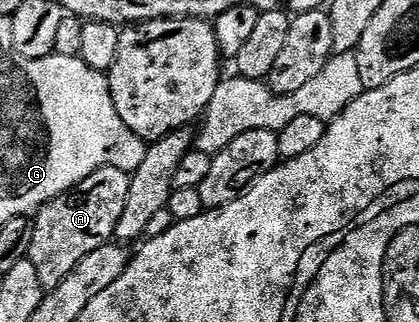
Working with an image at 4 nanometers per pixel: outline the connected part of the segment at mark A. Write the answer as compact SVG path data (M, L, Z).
M102 167L83 183L69 192L51 199L42 205L32 218L33 234L28 260L39 275L39 283L45 290L59 287L71 270L95 247L103 247L114 240L117 224L127 203L127 191L131 191L130 174L119 167Z

